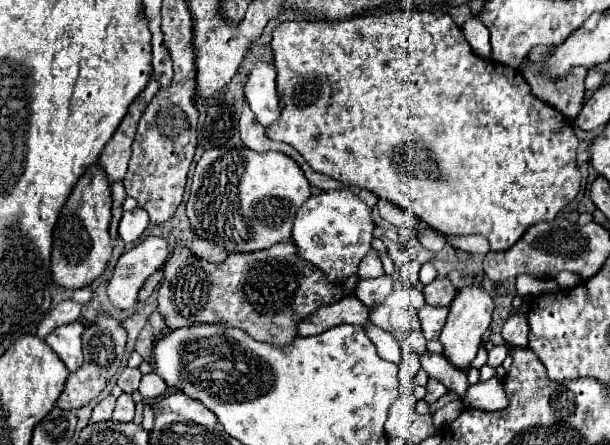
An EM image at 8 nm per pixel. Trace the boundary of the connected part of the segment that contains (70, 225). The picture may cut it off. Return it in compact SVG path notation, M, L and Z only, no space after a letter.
M96 163L92 165L78 185L74 187L70 199L66 201L62 215L54 227L54 245L52 245L52 277L54 283L62 289L82 289L92 285L106 269L110 255L112 255L112 243L110 243L110 183L106 179L106 173Z

